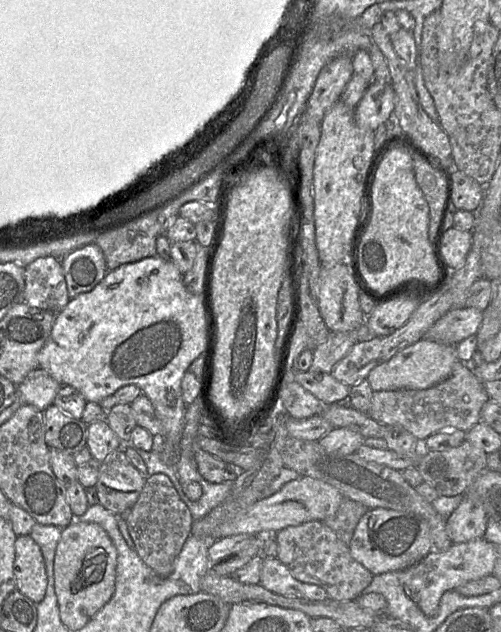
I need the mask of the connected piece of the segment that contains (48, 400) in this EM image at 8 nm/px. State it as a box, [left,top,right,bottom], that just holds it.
[17,367,61,410]

